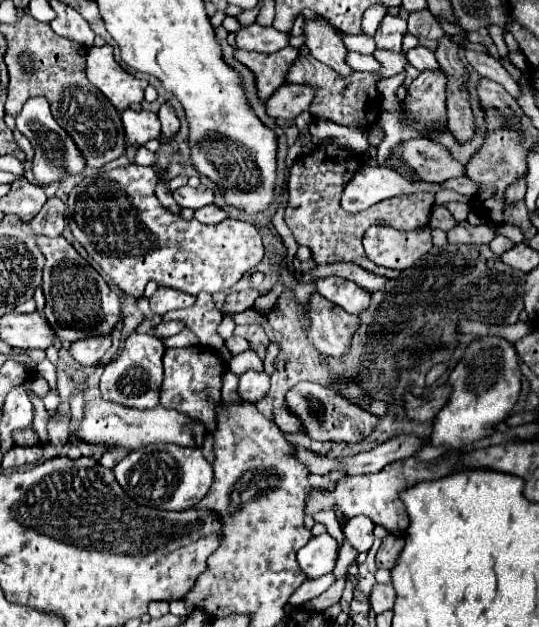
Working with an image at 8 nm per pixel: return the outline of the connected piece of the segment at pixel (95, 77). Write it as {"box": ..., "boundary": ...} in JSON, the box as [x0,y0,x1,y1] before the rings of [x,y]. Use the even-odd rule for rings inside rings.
{"box":[86,44,148,110],"boundary":[[[108,44],[88,50],[86,76],[112,102],[116,110],[126,110],[130,104],[142,102],[144,90],[148,86],[146,80],[134,78],[114,60],[112,46]]]}

